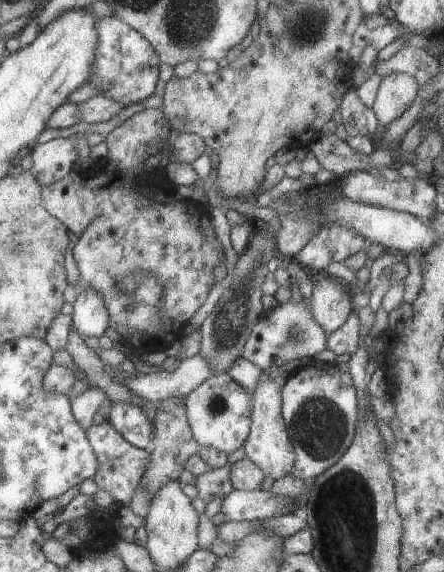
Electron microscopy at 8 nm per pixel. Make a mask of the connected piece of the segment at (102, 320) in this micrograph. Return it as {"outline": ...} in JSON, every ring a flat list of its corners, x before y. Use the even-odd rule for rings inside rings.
{"outline":[[94,288,79,289,74,300,71,316,72,328,81,338,99,338,104,334,108,324,106,306,100,294]]}

